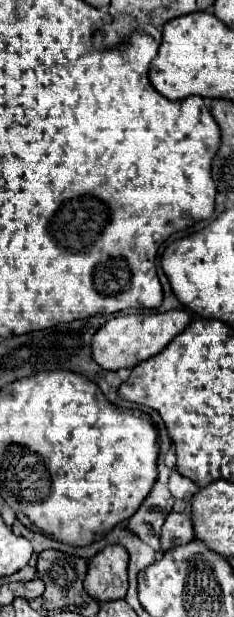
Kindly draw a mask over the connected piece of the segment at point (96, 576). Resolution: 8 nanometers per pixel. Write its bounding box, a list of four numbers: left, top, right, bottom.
[84,545,128,601]

